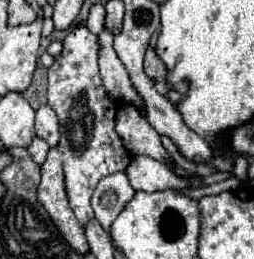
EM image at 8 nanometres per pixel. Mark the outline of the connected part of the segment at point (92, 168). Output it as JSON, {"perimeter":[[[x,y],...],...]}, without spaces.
{"perimeter":[[[76,26],[68,32],[62,54],[56,56],[48,68],[48,106],[56,112],[62,126],[58,150],[62,152],[66,194],[80,226],[86,226],[88,220],[94,218],[90,198],[100,178],[112,172],[124,172],[132,160],[114,130],[114,116],[120,102],[112,100],[102,86],[98,72],[98,38],[86,26]]]}

